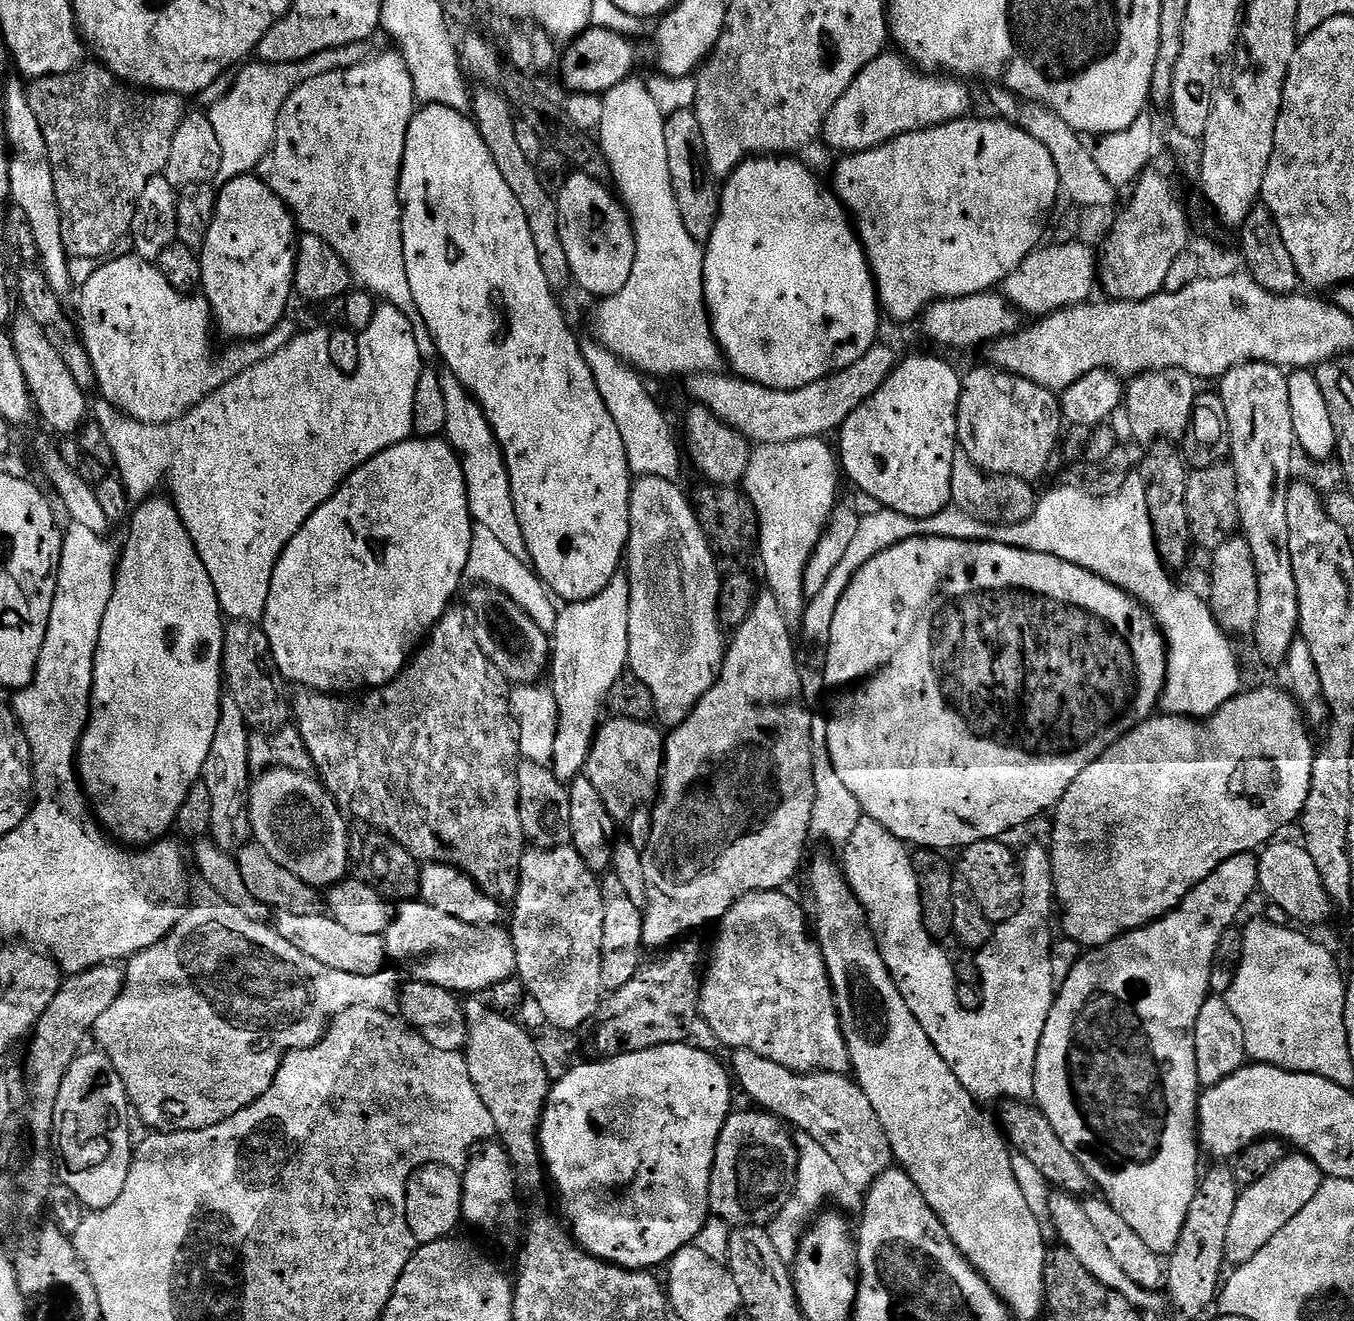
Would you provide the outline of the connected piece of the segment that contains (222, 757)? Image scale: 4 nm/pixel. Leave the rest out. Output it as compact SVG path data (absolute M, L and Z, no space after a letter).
M225 695L220 702L220 721L214 734L214 746L210 758L204 763L202 782L210 790L214 809L211 839L220 848L239 850L253 839L250 800L254 765L250 762L250 727L243 717L242 709L231 695Z

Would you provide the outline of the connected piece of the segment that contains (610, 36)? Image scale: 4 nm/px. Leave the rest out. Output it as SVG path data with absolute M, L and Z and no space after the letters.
M589 26L563 49L558 73L572 94L603 94L633 75L636 48L627 40L623 31L614 28Z

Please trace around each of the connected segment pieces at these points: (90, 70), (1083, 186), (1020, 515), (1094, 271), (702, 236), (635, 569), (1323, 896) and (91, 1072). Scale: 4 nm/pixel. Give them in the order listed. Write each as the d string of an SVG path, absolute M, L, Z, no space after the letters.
M85 62L73 72L32 80L27 89L48 143L56 196L60 200L62 238L69 257L100 260L115 253L116 243L131 233L138 198L142 198L146 182L161 175L170 162L174 134L178 134L178 126L186 115L185 97L129 86L99 62Z
M1003 86L989 88L992 89L988 92L988 100L996 111L993 113L999 119L1007 120L1009 124L1026 130L1032 138L1038 138L1038 142L1042 142L1046 150L1050 150L1050 156L1054 158L1054 166L1058 170L1063 195L1069 196L1073 200L1071 202L1073 205L1088 210L1088 208L1108 208L1115 202L1117 185L1111 184L1102 174L1102 170L1098 170L1098 162L1094 162L1091 147L1087 143L1084 145L1080 141L1083 139L1066 122L1062 122L1062 118L1058 118L1054 110L1050 110L1044 104L1029 102L1017 92L1011 92Z
M963 450L954 454L954 474L952 475L952 504L961 508L970 518L978 518L987 524L1017 524L1026 522L1034 514L1038 492L1033 485L1022 478L1013 476L993 476L985 472Z
M1053 243L1050 248L1041 246L1029 254L1022 266L1018 266L1018 270L1014 270L1004 279L1002 292L1008 303L1021 313L1033 312L1033 317L1036 318L1085 303L1091 297L1088 295L1091 294L1092 287L1095 289L1098 284L1098 256L1082 243Z
M687 108L678 110L678 114L666 117L664 129L666 162L670 162L670 182L674 186L674 198L678 198L678 210L682 213L682 222L686 222L694 239L707 242L720 217L722 188L708 165L706 138L702 138L702 125L699 124L695 111Z
M642 476L632 485L630 494L630 538L626 549L626 575L630 586L630 650L628 651L628 668L631 675L644 683L654 698L656 707L655 719L661 725L675 726L681 724L690 713L698 706L704 695L716 685L720 679L720 671L724 665L726 651L726 636L720 623L720 582L721 569L718 567L712 547L708 544L706 534L702 530L700 520L696 516L696 509L690 496L680 489L681 485L666 478Z
M1272 842L1267 845L1259 853L1258 859L1260 861L1260 883L1258 885L1259 891L1262 893L1265 892L1267 899L1269 901L1272 901L1274 903L1277 903L1278 906L1282 906L1283 910L1286 910L1286 913L1288 913L1289 918L1292 922L1298 922L1298 920L1301 920L1302 923L1307 924L1307 926L1313 926L1315 924L1323 924L1325 921L1329 919L1327 917L1331 914L1331 912L1334 912L1334 905L1332 902L1332 899L1328 897L1328 894L1326 892L1326 886L1322 884L1322 874L1318 874L1318 866L1314 866L1314 858L1310 858L1310 854L1307 852L1306 849L1304 849L1299 843L1296 844L1276 844L1280 842Z
M103 1050L95 1051L77 1056L70 1070L66 1070L52 1123L54 1144L60 1147L60 1160L64 1163L62 1182L82 1198L88 1210L109 1208L118 1202L134 1151L126 1086L112 1059Z

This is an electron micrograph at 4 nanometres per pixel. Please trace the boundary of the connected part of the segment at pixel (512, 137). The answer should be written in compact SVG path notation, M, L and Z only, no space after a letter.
M480 86L475 89L470 115L482 134L482 142L490 146L490 154L494 154L494 162L498 162L498 170L502 170L502 178L506 178L506 186L510 186L518 202L522 202L522 211L526 213L526 222L530 222L530 234L534 234L534 247L538 249L538 262L542 262L542 272L546 274L546 282L550 282L553 290L561 290L560 288L566 287L567 284L571 285L573 279L570 258L566 258L566 246L562 246L556 196L543 188L536 173L535 163L525 157L520 144L517 143L515 124L518 117L512 105L502 91L492 86Z

